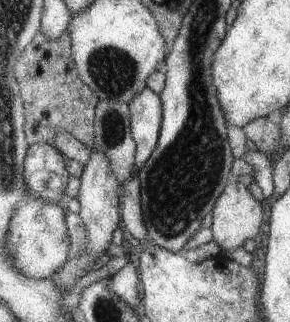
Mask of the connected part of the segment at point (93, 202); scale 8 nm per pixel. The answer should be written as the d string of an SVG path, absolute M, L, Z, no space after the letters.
M91 150L89 159L83 164L83 171L79 180L80 184L77 192L78 214L86 231L87 242L80 253L67 260L48 277L54 285L62 285L64 290L66 287L71 287L80 276L89 270L86 267L90 262L94 262L98 256L105 254L112 232L117 227L120 227L120 186L115 179L114 173L111 171L109 160L102 153Z

